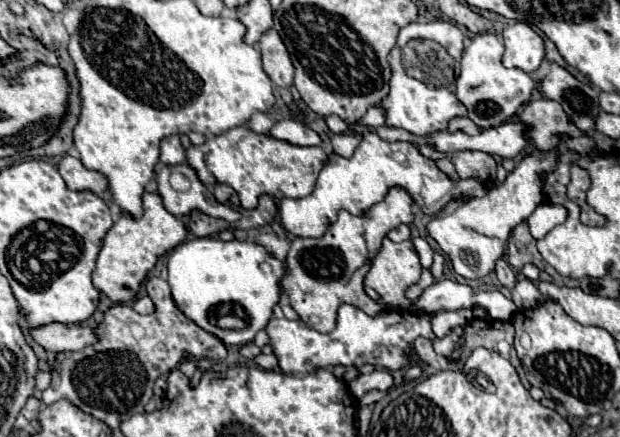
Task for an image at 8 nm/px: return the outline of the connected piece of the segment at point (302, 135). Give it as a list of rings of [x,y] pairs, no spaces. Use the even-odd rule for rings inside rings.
[[[282,119],[278,123],[274,123],[274,127],[268,131],[270,137],[298,145],[298,147],[306,147],[306,145],[320,145],[320,137],[318,133],[314,133],[310,127],[306,127],[302,121],[296,119]]]

